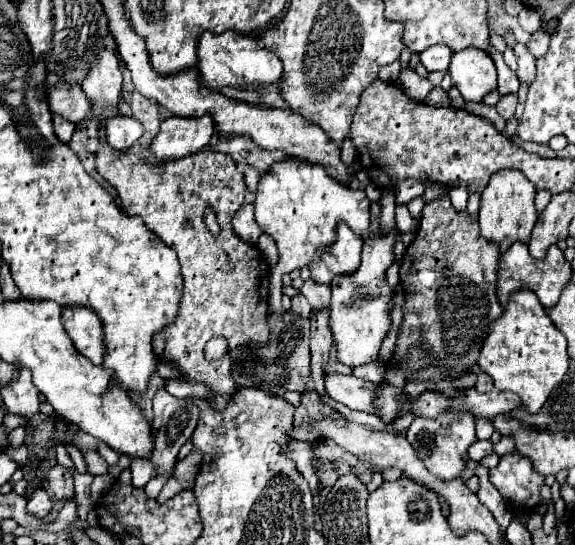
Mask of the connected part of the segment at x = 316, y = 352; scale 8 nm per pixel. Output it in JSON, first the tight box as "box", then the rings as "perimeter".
{"box":[310,310,334,394],"perimeter":[[[314,310],[310,316],[310,348],[312,348],[312,376],[318,394],[324,392],[324,364],[328,362],[330,346],[334,344],[328,326],[328,310]]]}

